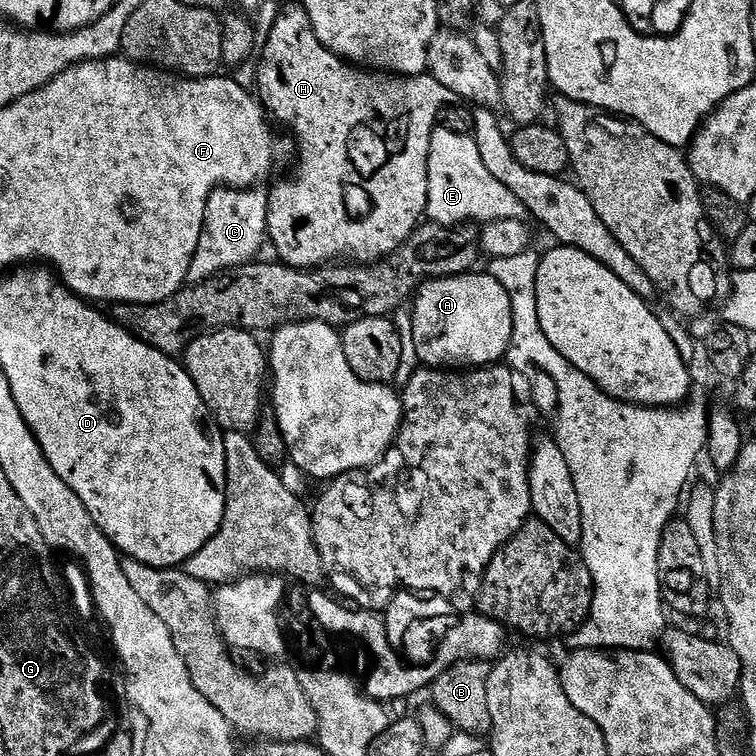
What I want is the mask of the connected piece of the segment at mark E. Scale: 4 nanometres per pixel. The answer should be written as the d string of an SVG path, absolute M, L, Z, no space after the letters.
M437 126L428 151L427 219L433 224L489 224L492 220L519 220L525 215L522 204L486 170L473 137L459 136L444 126Z

